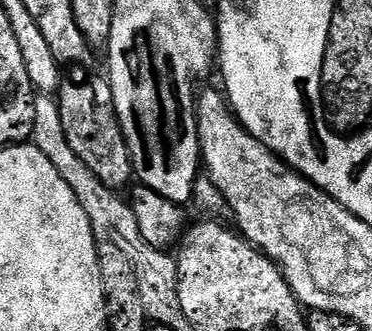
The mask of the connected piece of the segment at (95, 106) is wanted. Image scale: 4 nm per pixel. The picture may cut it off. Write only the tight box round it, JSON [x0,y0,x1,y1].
[56,76,135,191]

